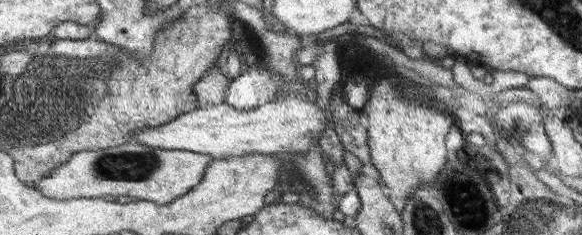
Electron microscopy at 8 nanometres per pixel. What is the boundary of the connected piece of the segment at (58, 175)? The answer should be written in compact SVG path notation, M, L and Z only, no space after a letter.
M137 142L99 149L79 151L66 163L52 170L36 185L40 195L48 199L103 198L106 195L129 201L150 201L166 205L187 194L201 182L204 170L213 159L209 155L191 151L174 151L146 147Z

